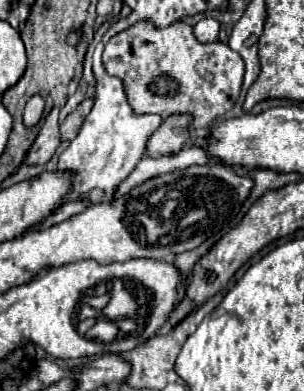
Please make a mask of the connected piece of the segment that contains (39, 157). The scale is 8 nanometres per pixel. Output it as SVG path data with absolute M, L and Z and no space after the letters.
M53 108L49 112L49 116L45 118L45 124L37 136L37 140L33 142L25 164L45 164L51 160L51 156L55 154L55 150L61 144L61 136L59 136L59 108Z

